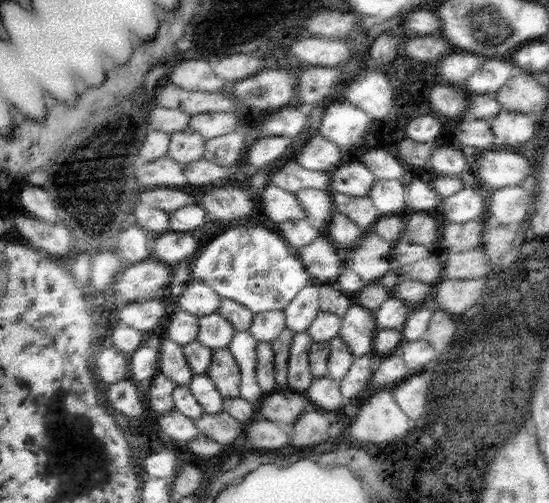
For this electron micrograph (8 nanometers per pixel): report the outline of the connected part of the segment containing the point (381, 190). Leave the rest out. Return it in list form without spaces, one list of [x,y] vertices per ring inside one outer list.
[[[376,179],[369,196],[380,216],[401,212],[407,206],[406,180]]]

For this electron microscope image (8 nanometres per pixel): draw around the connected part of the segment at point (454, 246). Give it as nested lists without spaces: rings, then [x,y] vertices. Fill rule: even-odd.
[[[470,220],[464,224],[445,222],[438,243],[442,246],[444,254],[479,249],[482,242],[482,224]]]

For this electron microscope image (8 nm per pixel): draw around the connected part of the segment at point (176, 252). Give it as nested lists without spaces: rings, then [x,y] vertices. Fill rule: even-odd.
[[[170,230],[153,235],[152,243],[150,259],[162,261],[169,266],[193,258],[199,245],[194,236]]]

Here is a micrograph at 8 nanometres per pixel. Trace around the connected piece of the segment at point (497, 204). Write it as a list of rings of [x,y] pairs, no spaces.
[[[508,186],[492,192],[486,200],[486,210],[490,210],[490,216],[494,216],[500,224],[514,224],[522,222],[528,212],[532,212],[533,201],[533,194],[528,194],[524,188]]]

